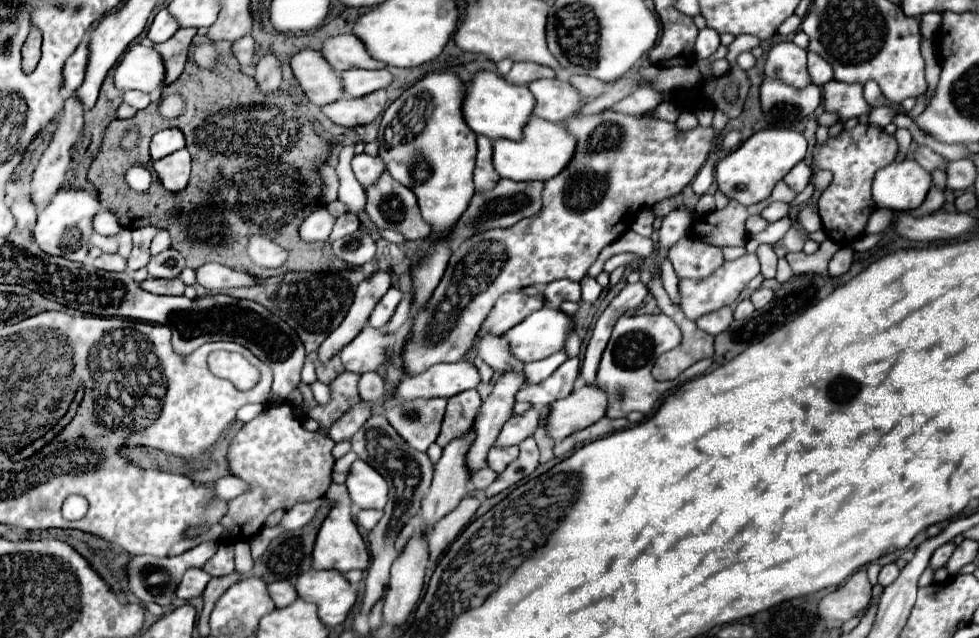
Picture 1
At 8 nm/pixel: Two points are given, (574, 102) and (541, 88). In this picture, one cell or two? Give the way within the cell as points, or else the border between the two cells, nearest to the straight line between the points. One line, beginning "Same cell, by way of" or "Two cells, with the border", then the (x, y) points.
Same cell, by way of (557, 104)

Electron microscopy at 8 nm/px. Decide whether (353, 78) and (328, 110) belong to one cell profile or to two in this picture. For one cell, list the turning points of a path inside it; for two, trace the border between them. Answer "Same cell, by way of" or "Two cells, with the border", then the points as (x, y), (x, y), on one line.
Two cells, with the border (344, 97), (365, 97), (366, 95), (368, 95), (368, 93), (378, 92), (379, 90), (386, 89)

